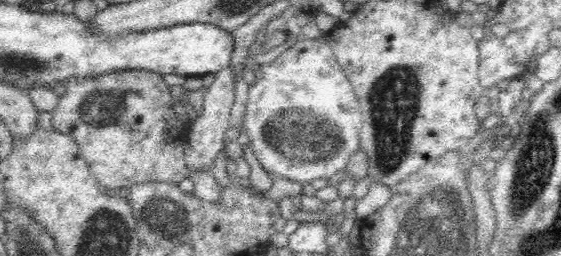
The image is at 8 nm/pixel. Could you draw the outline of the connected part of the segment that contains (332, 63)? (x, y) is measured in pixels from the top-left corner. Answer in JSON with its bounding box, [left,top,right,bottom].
[239,35,363,185]

